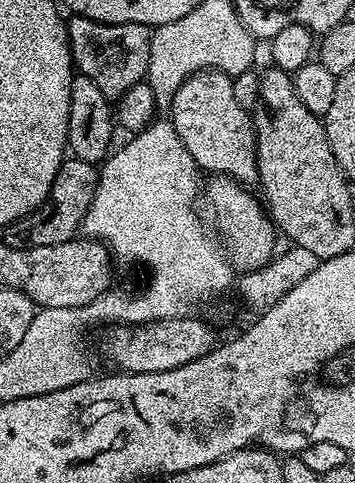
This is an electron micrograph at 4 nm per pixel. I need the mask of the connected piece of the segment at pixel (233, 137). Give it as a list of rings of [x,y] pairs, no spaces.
[[[215,68],[192,74],[170,99],[168,111],[168,119],[176,134],[180,134],[184,150],[192,154],[203,173],[226,177],[243,186],[258,184],[254,121],[247,108],[236,103],[234,81],[229,74]]]

